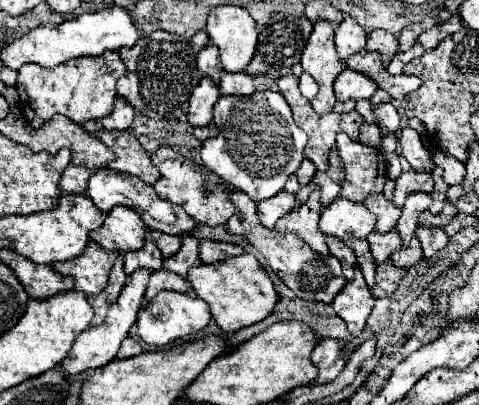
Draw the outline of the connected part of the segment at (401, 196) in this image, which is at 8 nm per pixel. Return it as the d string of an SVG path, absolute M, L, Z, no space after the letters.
M408 171L402 173L396 181L396 191L394 191L394 199L392 203L396 207L402 207L406 201L406 195L416 193L416 191L424 191L428 195L434 193L434 183L432 183L432 175L430 173L416 173L416 171Z

